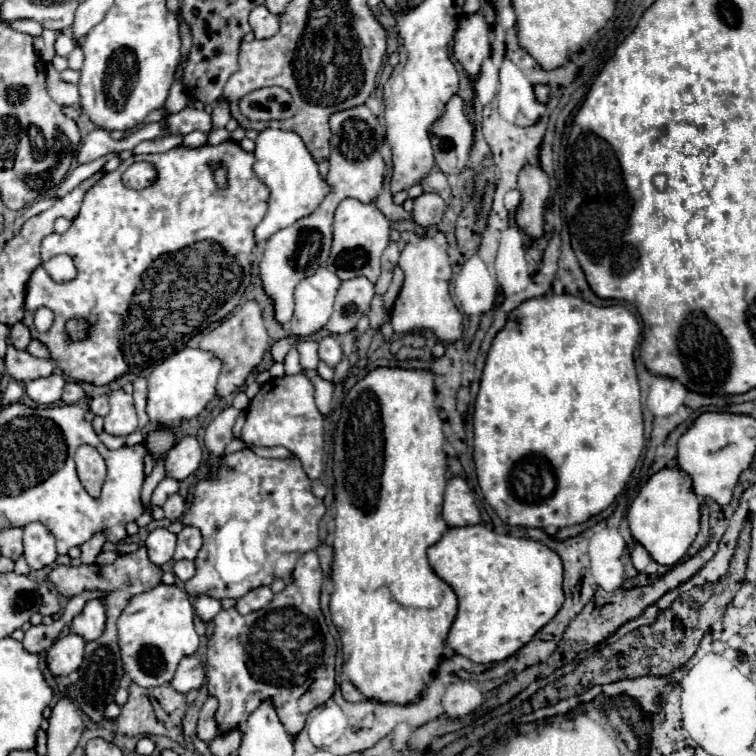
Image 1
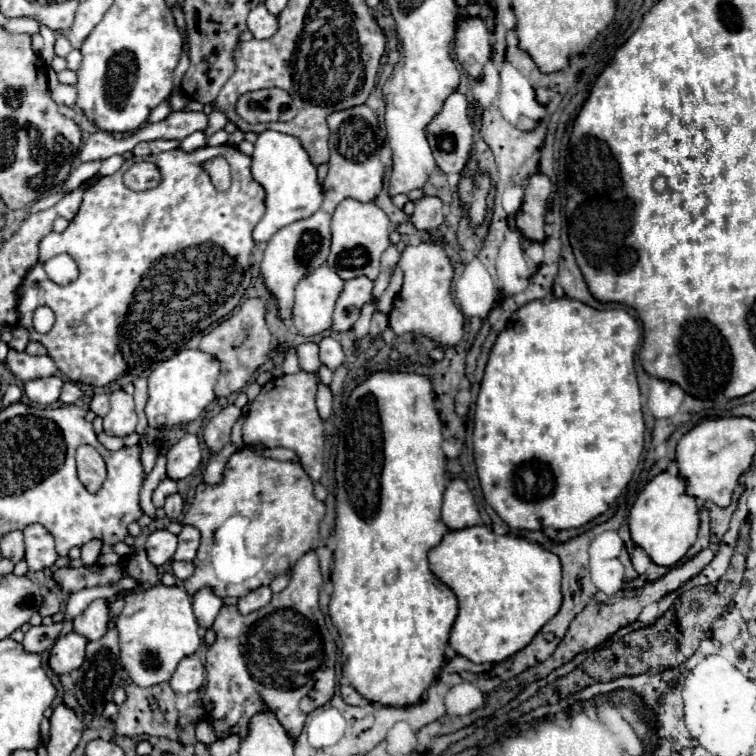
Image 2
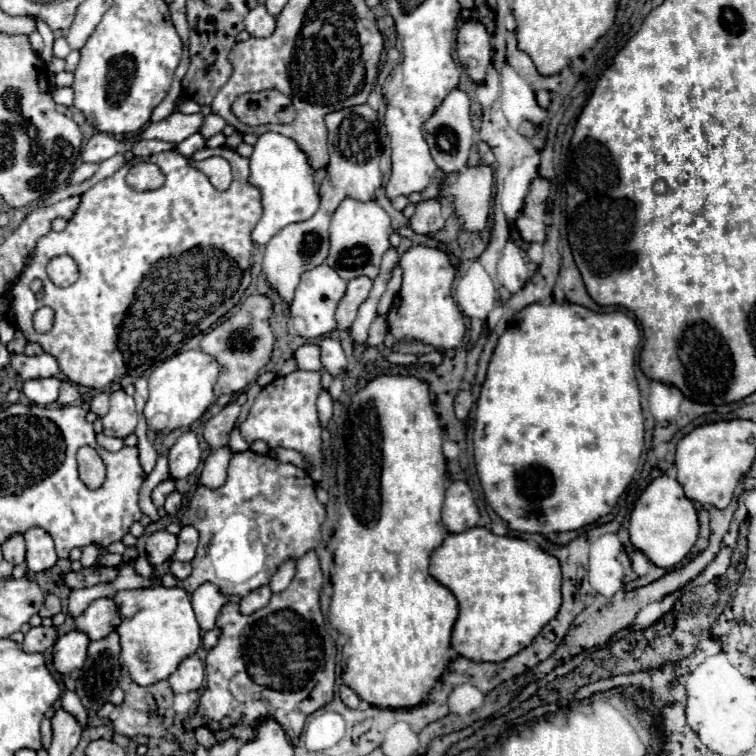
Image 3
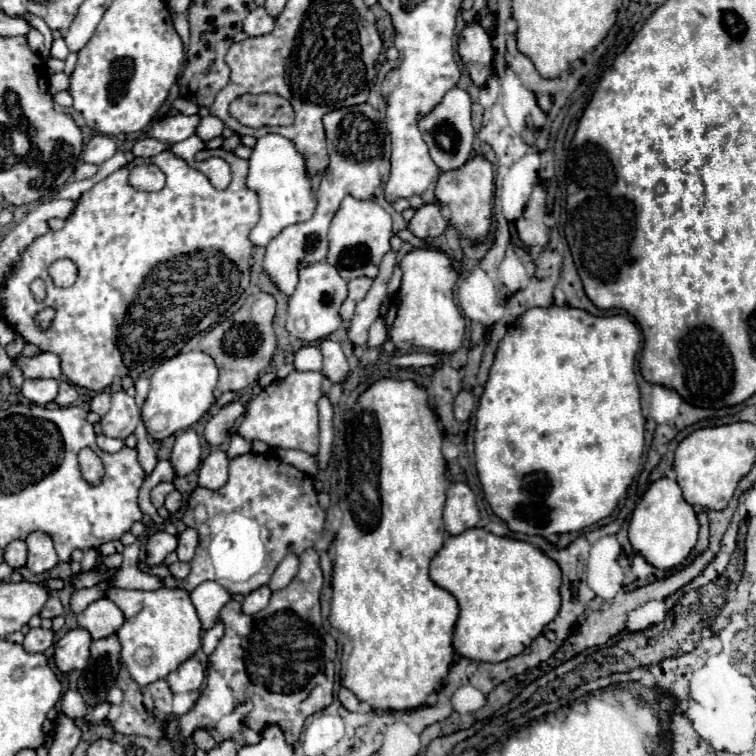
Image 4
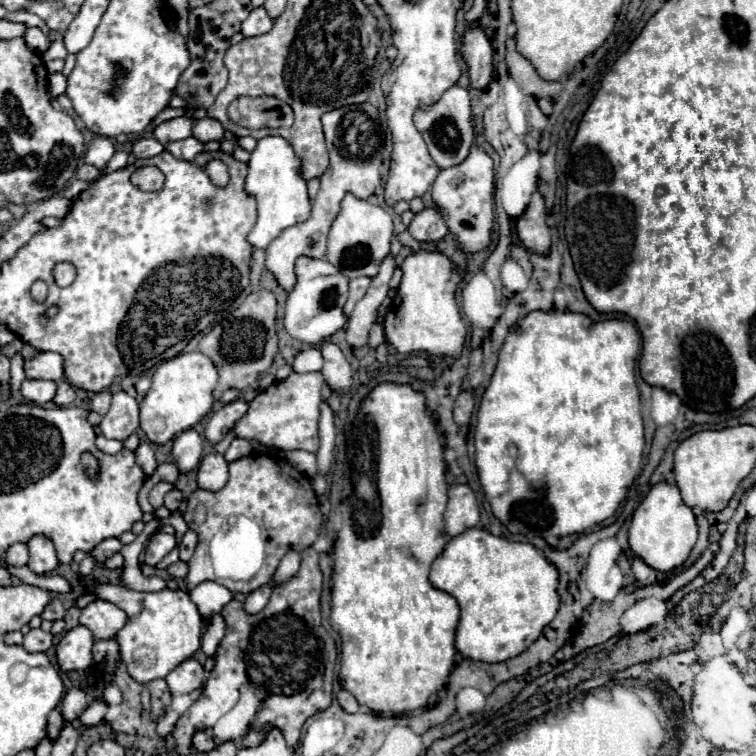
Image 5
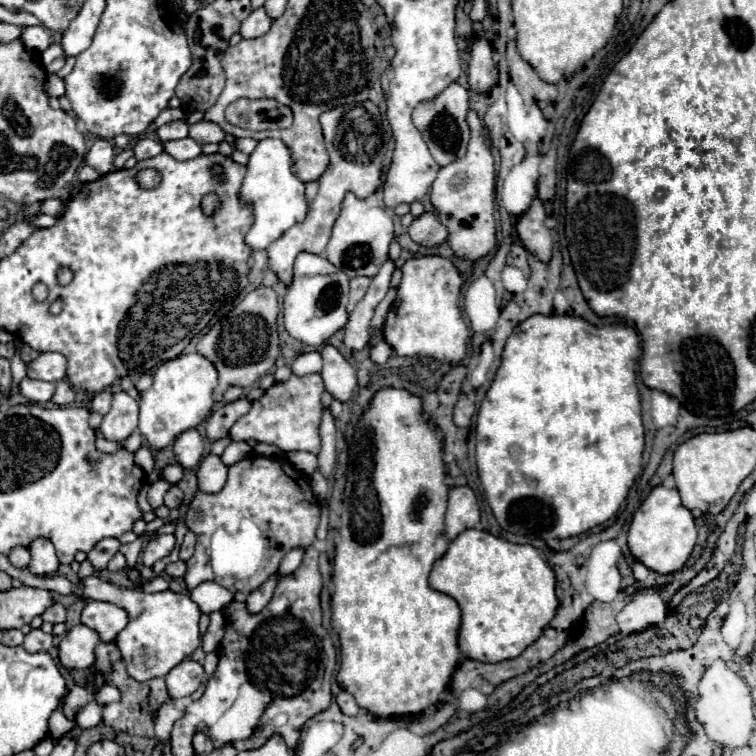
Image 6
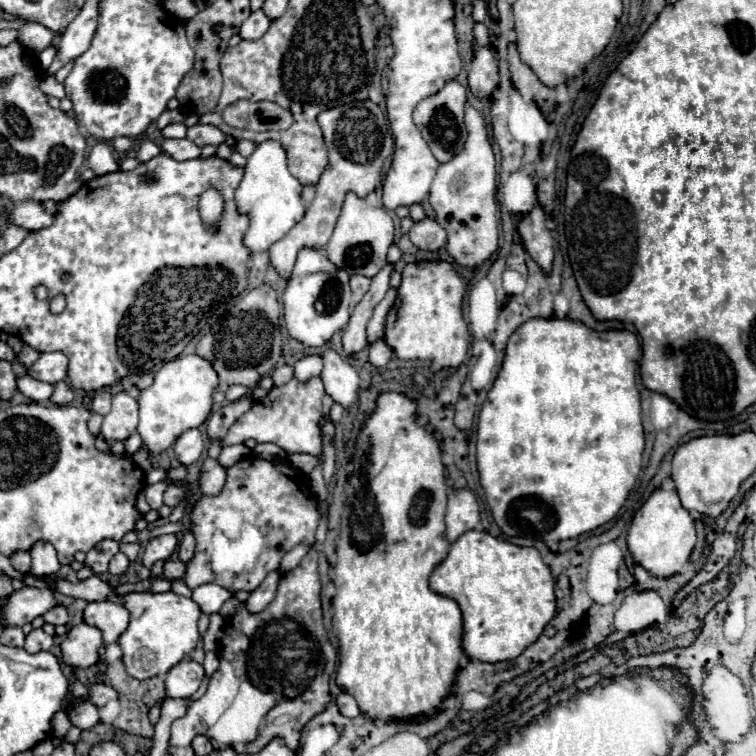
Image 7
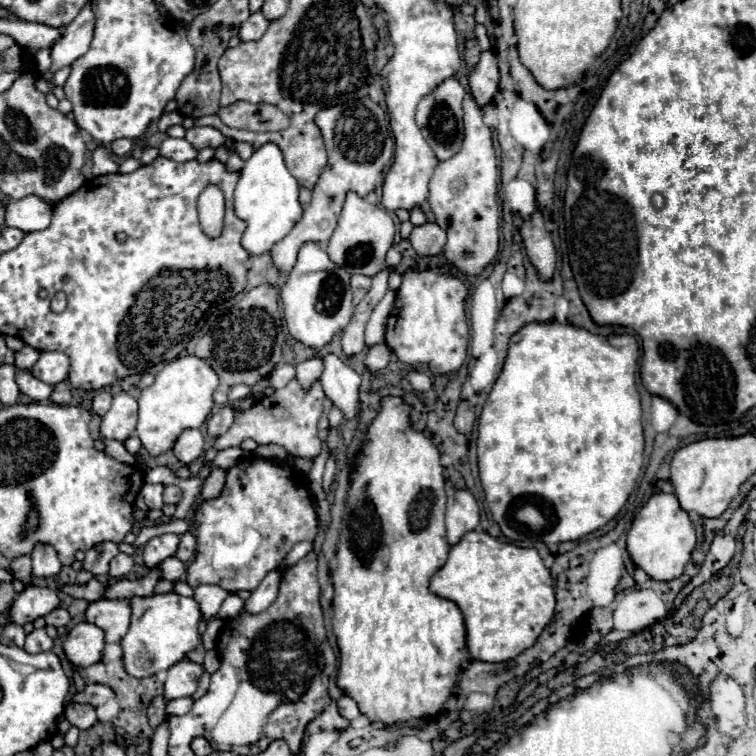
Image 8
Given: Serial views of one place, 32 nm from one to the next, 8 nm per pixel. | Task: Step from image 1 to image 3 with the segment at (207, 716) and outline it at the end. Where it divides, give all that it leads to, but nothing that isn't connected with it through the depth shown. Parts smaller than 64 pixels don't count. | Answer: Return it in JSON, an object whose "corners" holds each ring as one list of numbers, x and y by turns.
{"corners":[[206,726,196,728,196,730,194,730,194,736,196,736,196,742,198,742,200,746,204,746,206,750,208,750,208,748,212,748,212,746,216,744,216,738,214,738,212,730,210,730,210,728,206,728]]}

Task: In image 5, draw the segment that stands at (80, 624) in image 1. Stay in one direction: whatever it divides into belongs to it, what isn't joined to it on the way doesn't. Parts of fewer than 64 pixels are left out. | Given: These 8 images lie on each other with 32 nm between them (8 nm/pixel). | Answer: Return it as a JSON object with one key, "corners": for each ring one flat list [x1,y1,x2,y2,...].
{"corners":[[92,600,80,614,80,624,90,628,98,640,114,638,124,628,126,620,126,612,106,600]]}

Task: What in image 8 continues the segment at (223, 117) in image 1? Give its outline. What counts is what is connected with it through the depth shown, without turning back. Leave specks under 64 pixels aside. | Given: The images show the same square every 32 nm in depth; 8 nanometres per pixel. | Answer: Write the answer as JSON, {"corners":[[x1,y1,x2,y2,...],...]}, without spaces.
{"corners":[[204,126,204,128,190,128,190,130,186,130,186,140,188,140,196,150,202,150,202,148,206,148,206,146,210,146,210,148,220,148,226,138,224,138,216,128]]}

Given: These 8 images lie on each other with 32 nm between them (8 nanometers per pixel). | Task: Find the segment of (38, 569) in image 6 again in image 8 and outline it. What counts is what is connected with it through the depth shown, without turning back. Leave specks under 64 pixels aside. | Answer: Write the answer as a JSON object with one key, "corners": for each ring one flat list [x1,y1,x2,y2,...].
{"corners":[[38,544,34,548,34,552,32,552,32,566,34,566,32,574,36,578,52,578,62,568,62,564,60,564,54,548,48,546,48,544]]}

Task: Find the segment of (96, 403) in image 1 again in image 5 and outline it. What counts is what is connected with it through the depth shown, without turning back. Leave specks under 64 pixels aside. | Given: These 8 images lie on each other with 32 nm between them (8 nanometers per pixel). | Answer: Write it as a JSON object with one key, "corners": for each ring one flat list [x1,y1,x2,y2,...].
{"corners":[[110,390,98,392,98,394,92,398,92,410,104,416,104,414,108,412,108,408,110,408,110,400,112,400,112,392,110,392]]}

